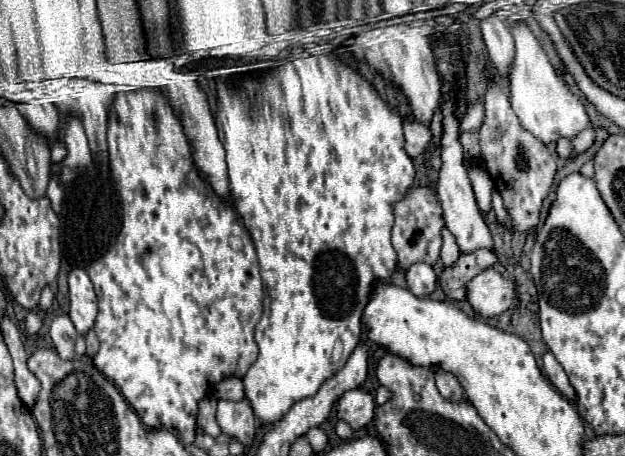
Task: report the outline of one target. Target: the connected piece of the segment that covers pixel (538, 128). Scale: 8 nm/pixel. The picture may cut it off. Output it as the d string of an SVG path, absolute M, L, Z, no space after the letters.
M524 21L512 25L512 35L516 41L516 59L510 73L510 105L518 115L522 127L546 145L556 143L560 137L576 137L576 133L584 131L590 125L584 103L568 89L564 79L556 73L542 45Z

